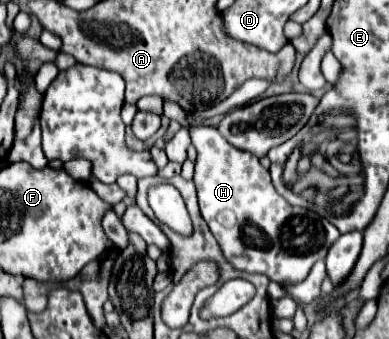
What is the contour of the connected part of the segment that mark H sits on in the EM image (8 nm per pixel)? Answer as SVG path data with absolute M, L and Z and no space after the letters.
M204 121L194 123L190 129L190 137L192 137L192 145L198 151L194 183L198 189L200 213L208 223L212 235L216 237L228 263L232 263L232 267L236 267L238 271L266 275L270 281L276 281L282 287L302 283L308 271L312 269L312 265L326 257L332 243L340 237L340 231L326 217L304 207L292 207L284 197L280 197L270 181L268 169L260 165L258 157L232 147L220 135L218 127L208 125Z

